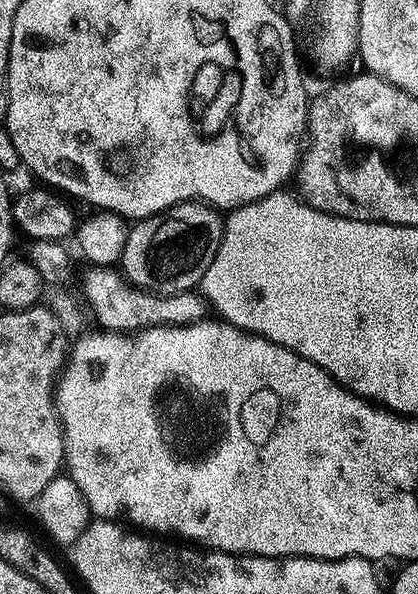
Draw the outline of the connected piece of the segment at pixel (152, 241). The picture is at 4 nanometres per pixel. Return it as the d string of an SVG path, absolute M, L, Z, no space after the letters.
M201 200L177 202L175 206L169 206L167 210L161 210L150 218L139 218L129 227L130 235L124 244L120 263L121 273L134 286L150 290L153 294L184 294L193 291L201 283L204 272L208 272L208 264L212 264L220 248L223 225L223 215Z

